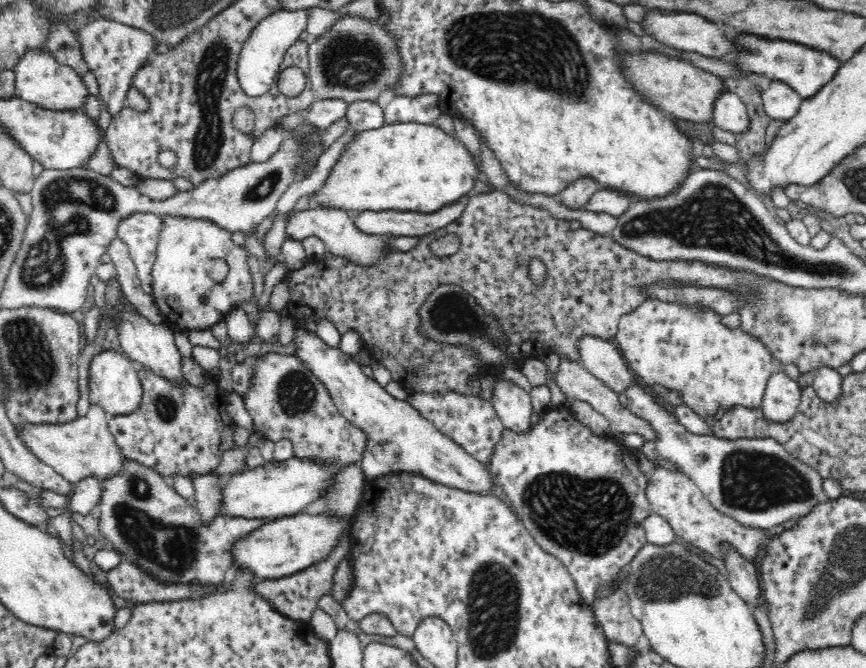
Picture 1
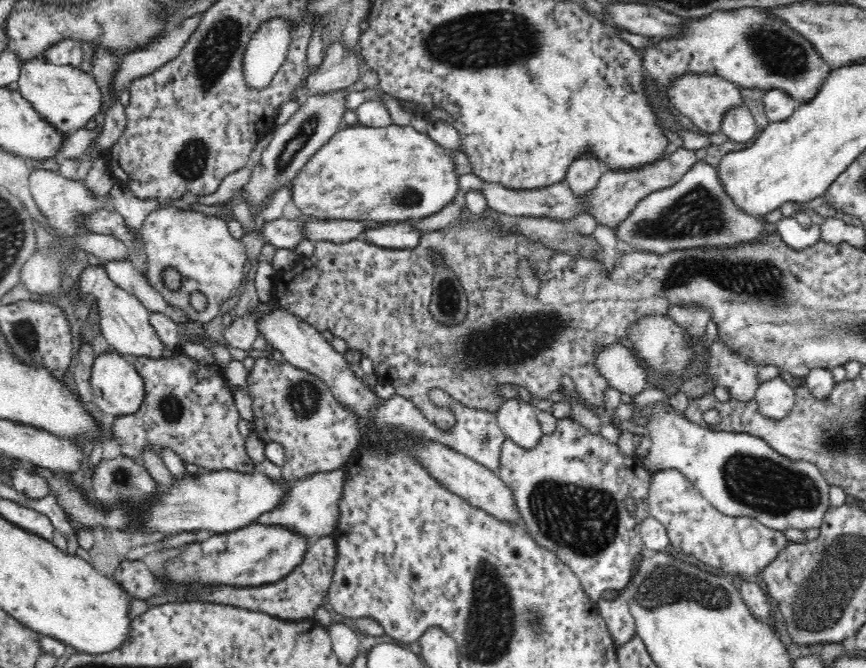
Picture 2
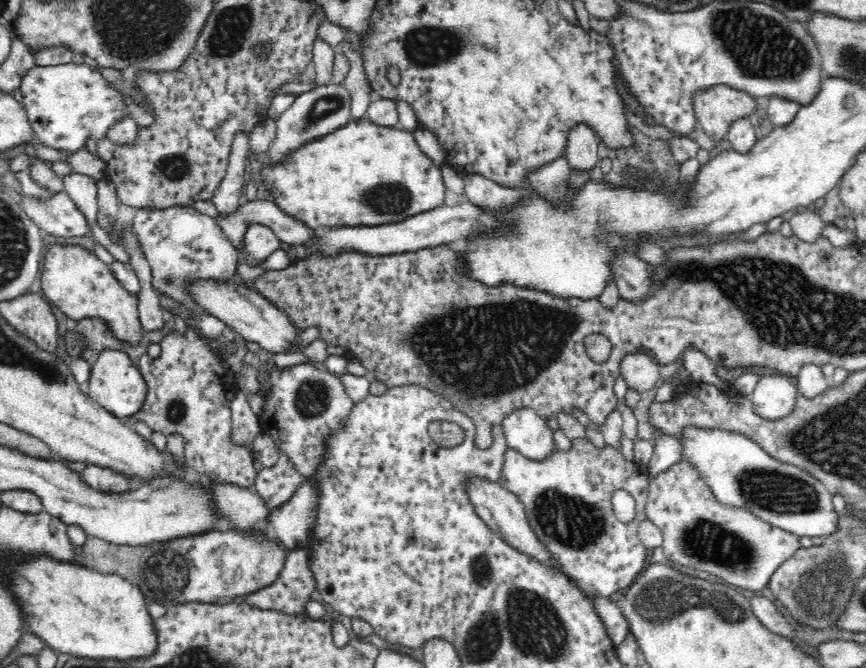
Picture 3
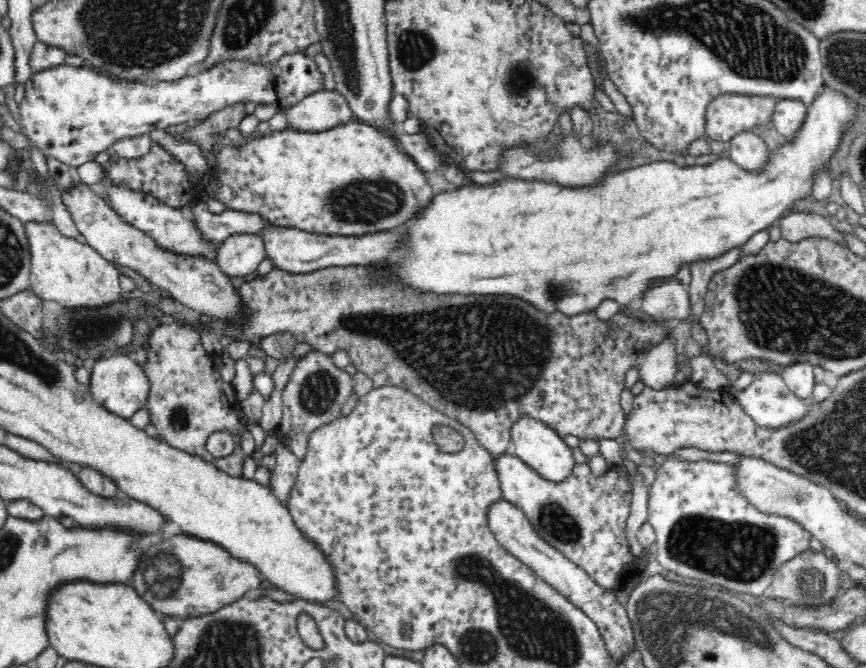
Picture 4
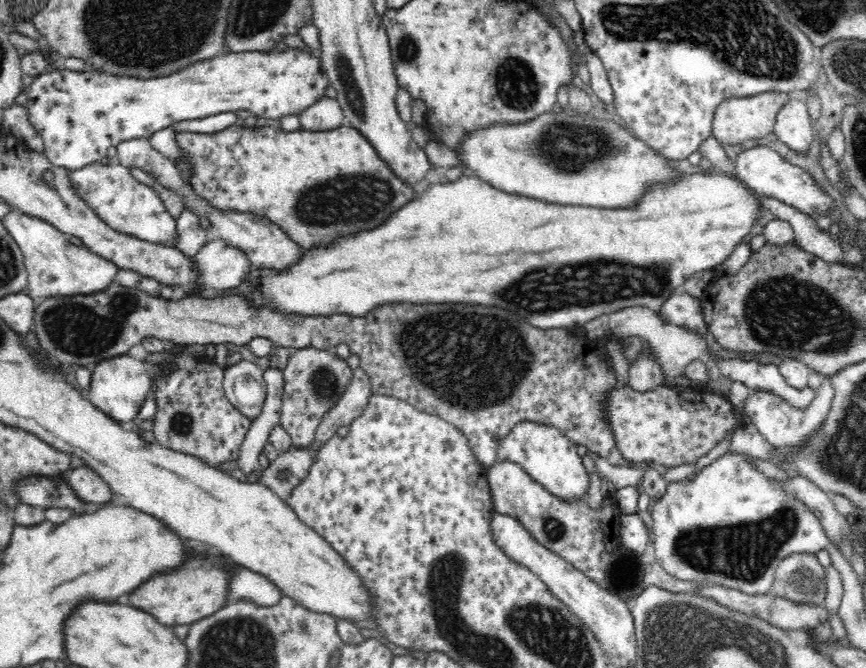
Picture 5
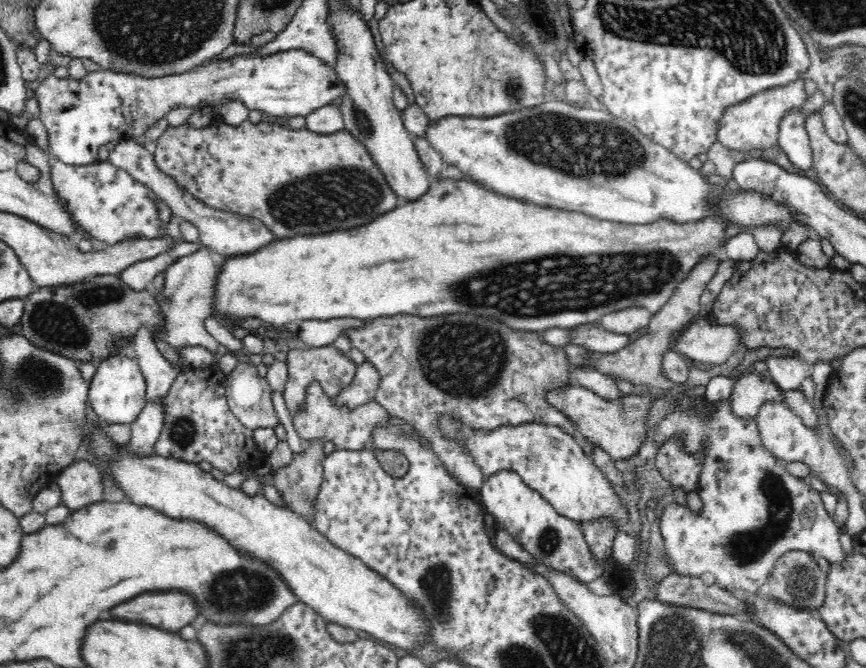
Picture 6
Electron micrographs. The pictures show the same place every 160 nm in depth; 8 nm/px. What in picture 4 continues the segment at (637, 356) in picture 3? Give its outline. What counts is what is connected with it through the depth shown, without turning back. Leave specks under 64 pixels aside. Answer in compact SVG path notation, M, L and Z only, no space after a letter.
M673 335L643 354L640 364L636 367L639 380L646 387L654 390L668 388L675 371Z

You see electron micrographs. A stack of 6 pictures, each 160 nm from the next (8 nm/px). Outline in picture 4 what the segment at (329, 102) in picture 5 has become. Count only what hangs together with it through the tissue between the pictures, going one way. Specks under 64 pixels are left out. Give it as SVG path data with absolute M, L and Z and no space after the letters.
M336 88L318 89L282 112L286 129L294 132L326 132L354 120L349 101Z

